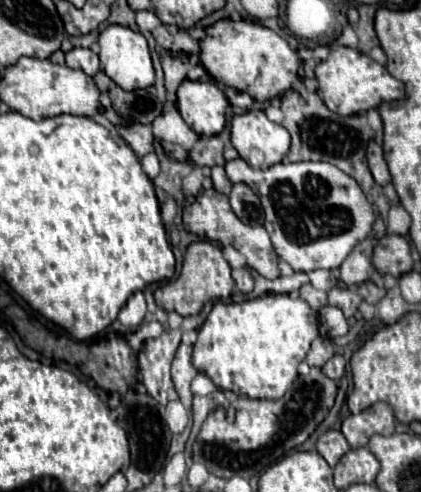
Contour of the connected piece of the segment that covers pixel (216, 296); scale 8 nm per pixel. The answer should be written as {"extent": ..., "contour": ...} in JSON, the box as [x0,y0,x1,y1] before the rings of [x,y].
{"extent":[156,242,234,316],"contour":[[[192,242],[184,254],[184,264],[178,280],[156,290],[156,304],[166,312],[176,310],[180,316],[194,316],[208,300],[228,300],[234,288],[232,268],[222,256],[220,246],[212,242]]]}

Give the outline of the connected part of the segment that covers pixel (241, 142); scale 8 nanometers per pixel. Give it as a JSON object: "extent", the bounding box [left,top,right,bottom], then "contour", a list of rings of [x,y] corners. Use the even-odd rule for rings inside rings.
{"extent":[232,110,290,170],"contour":[[[260,110],[236,114],[232,118],[232,146],[252,168],[266,170],[288,154],[290,134],[284,126],[270,122]]]}

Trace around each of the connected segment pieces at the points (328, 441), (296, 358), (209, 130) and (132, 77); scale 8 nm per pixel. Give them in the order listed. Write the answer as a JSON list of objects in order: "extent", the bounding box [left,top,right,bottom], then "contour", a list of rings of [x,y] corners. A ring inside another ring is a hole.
[{"extent":[316,430,348,468],"contour":[[[328,430],[324,432],[318,442],[316,442],[316,450],[318,454],[334,468],[334,464],[338,464],[338,460],[348,452],[348,442],[342,436],[340,430]]]},{"extent":[192,294,318,398],"contour":[[[268,294],[242,304],[216,302],[206,322],[198,328],[192,364],[204,372],[218,388],[232,390],[248,398],[282,398],[298,376],[298,364],[306,358],[312,340],[318,336],[318,314],[302,298]]]},{"extent":[176,80,228,136],"contour":[[[184,80],[178,88],[178,100],[176,100],[178,112],[182,116],[182,120],[196,132],[196,134],[204,134],[204,136],[214,136],[220,134],[224,124],[226,124],[226,106],[228,100],[224,96],[224,92],[214,84],[214,82],[192,82],[192,80]]]},{"extent":[98,24,154,90],"contour":[[[112,24],[112,26],[108,26],[106,30],[100,32],[98,44],[100,44],[102,70],[120,88],[136,90],[136,88],[148,88],[148,86],[154,84],[154,68],[152,68],[152,60],[150,60],[148,42],[140,32],[134,32],[126,26],[120,26],[120,24]]]}]

